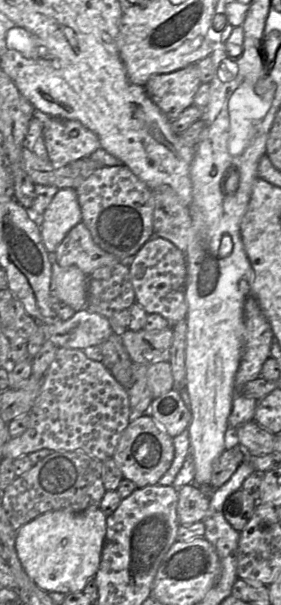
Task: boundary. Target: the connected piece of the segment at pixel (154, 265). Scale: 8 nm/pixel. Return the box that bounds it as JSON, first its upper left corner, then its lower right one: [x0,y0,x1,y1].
[129,235,188,326]

